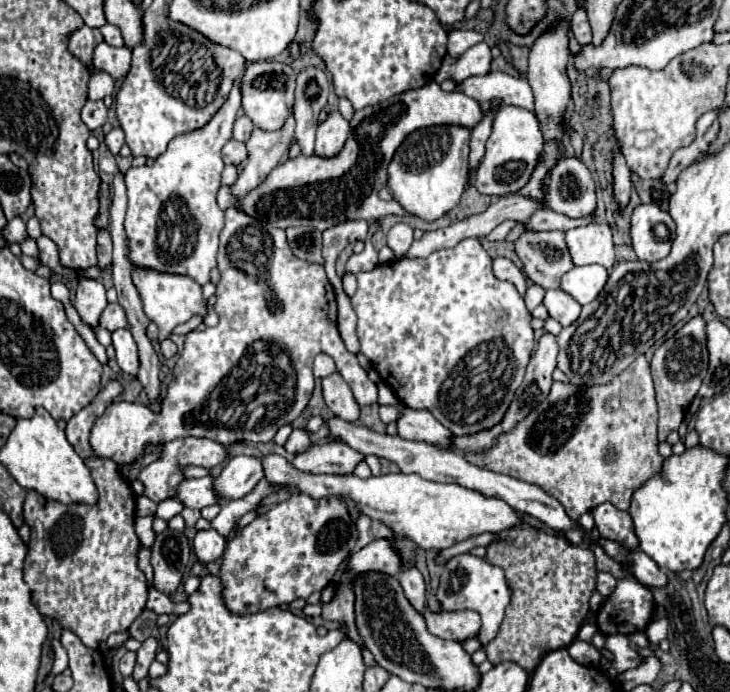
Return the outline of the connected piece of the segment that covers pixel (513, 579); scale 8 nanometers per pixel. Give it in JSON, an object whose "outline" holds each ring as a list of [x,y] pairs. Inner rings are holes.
{"outline":[[[523,521],[519,529],[495,533],[495,537],[497,539],[487,545],[485,561],[505,571],[507,585],[511,585],[511,603],[505,609],[505,619],[495,639],[481,647],[481,641],[471,637],[461,645],[469,655],[477,649],[485,649],[491,665],[515,661],[531,675],[547,651],[569,647],[585,623],[597,577],[595,555],[589,547],[571,545],[563,533],[549,535],[527,521]]]}

